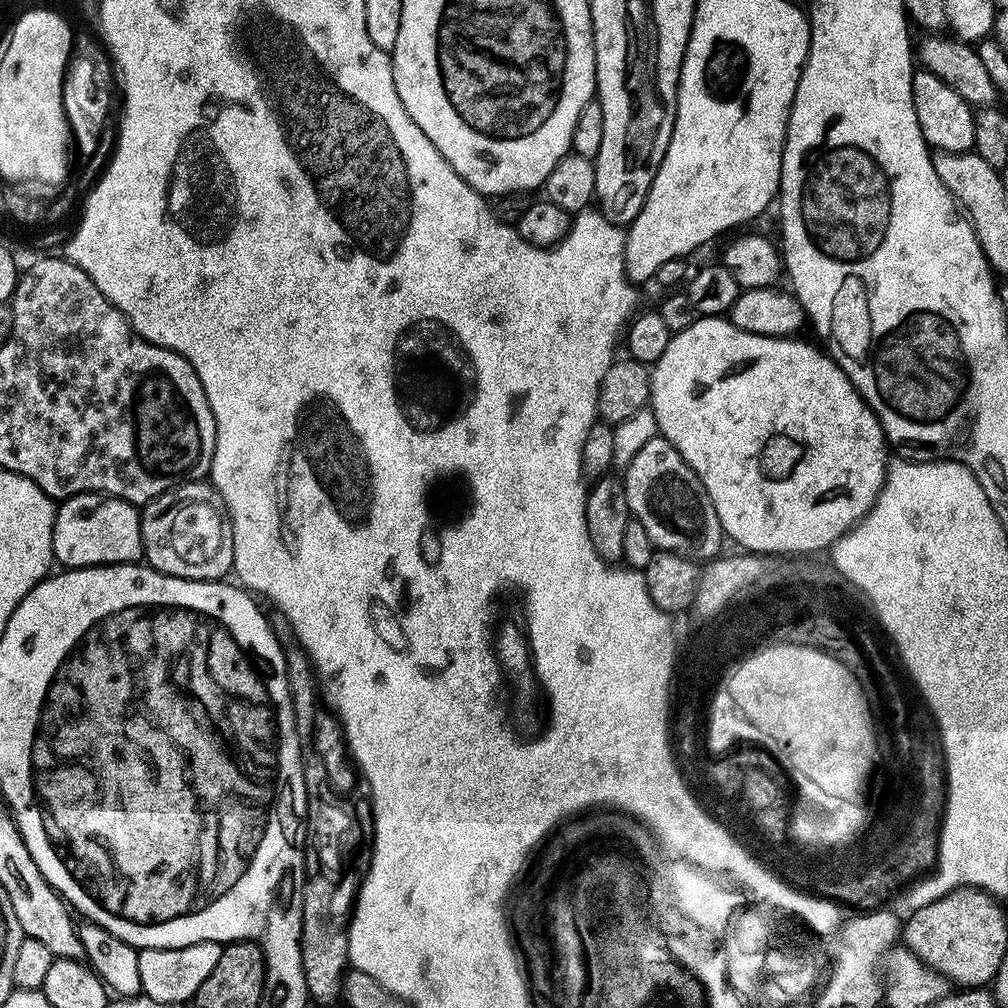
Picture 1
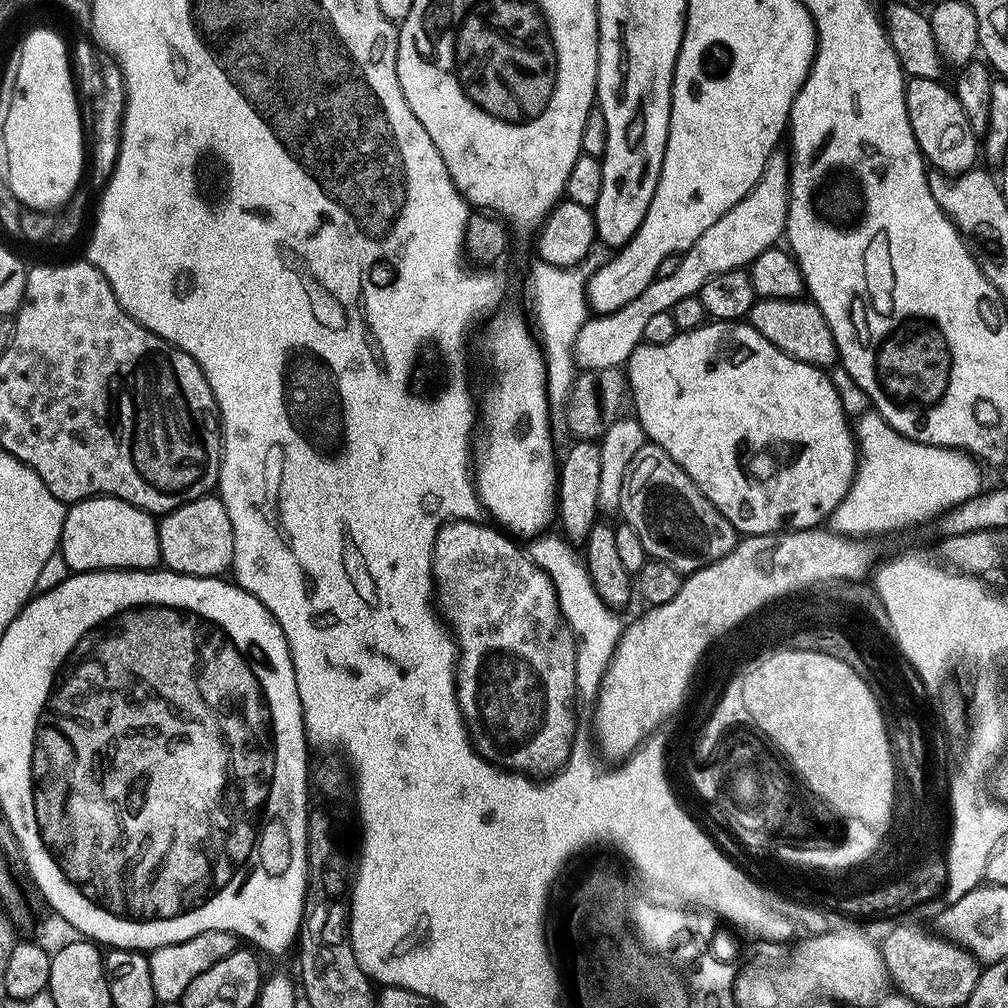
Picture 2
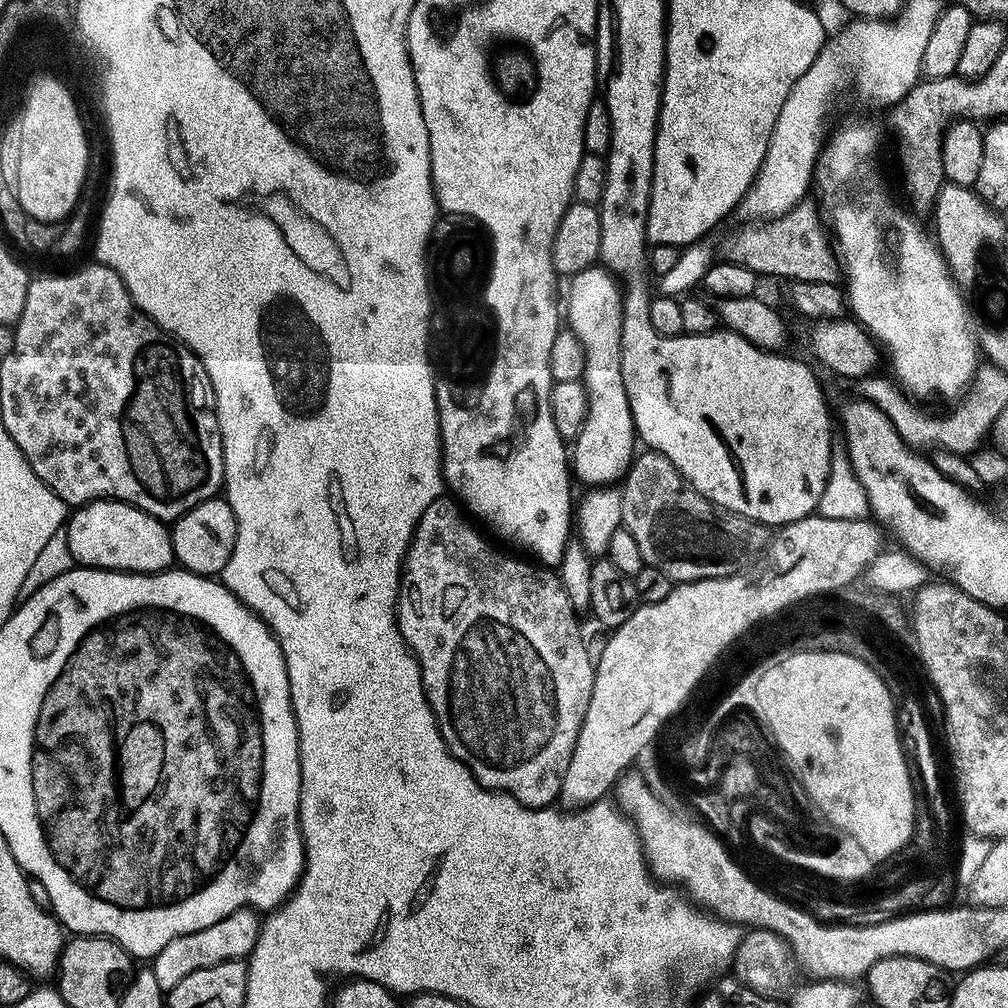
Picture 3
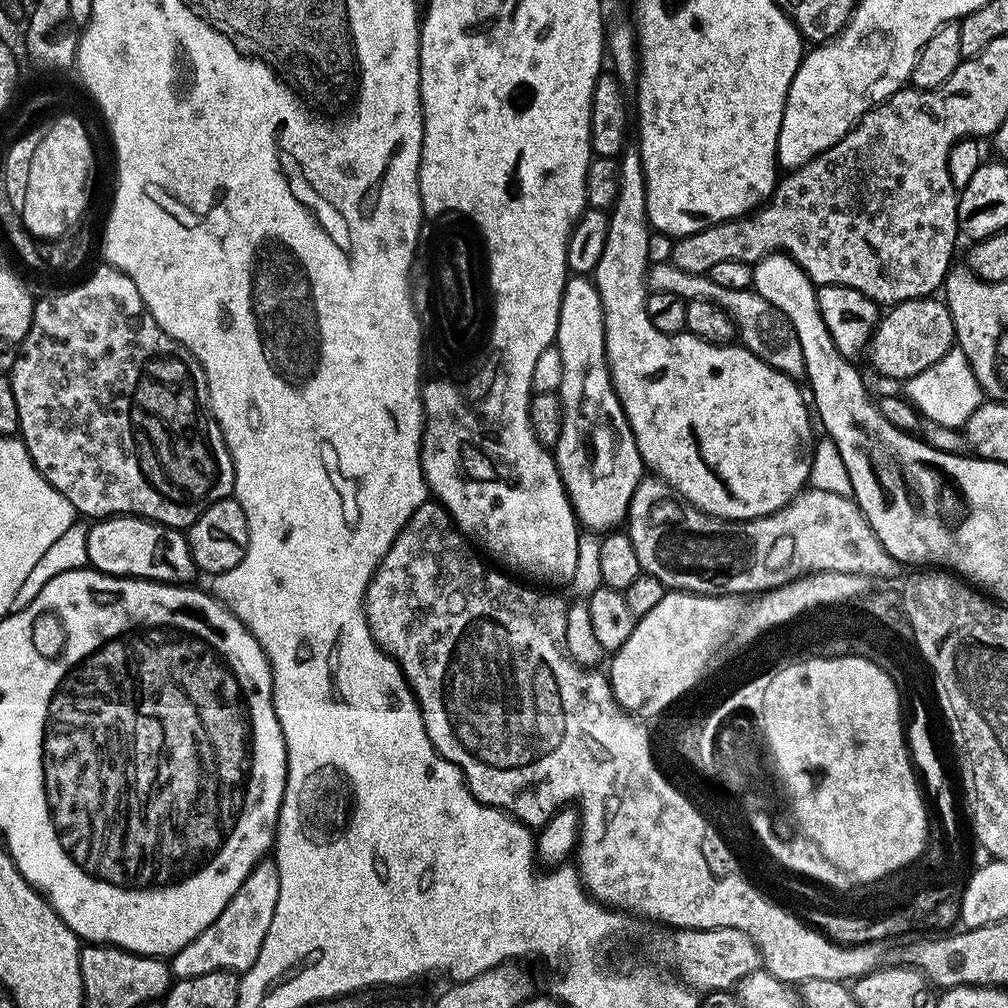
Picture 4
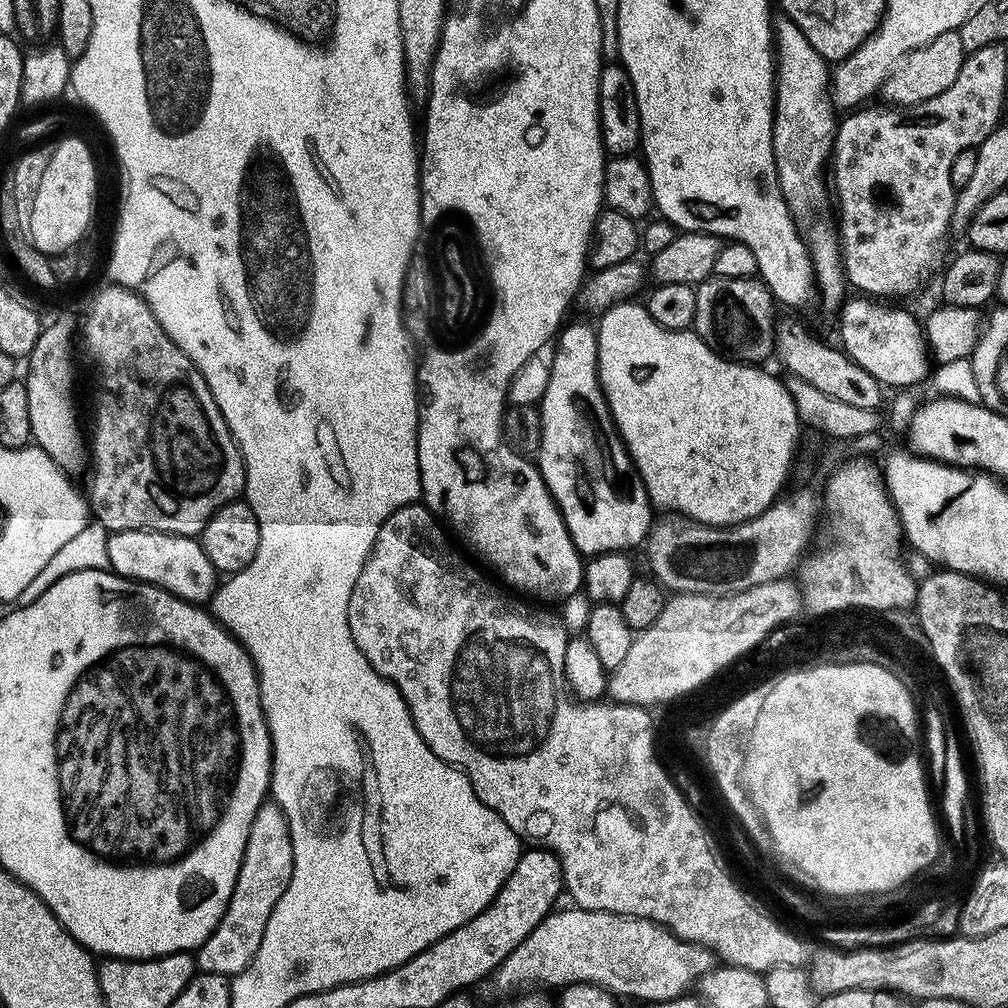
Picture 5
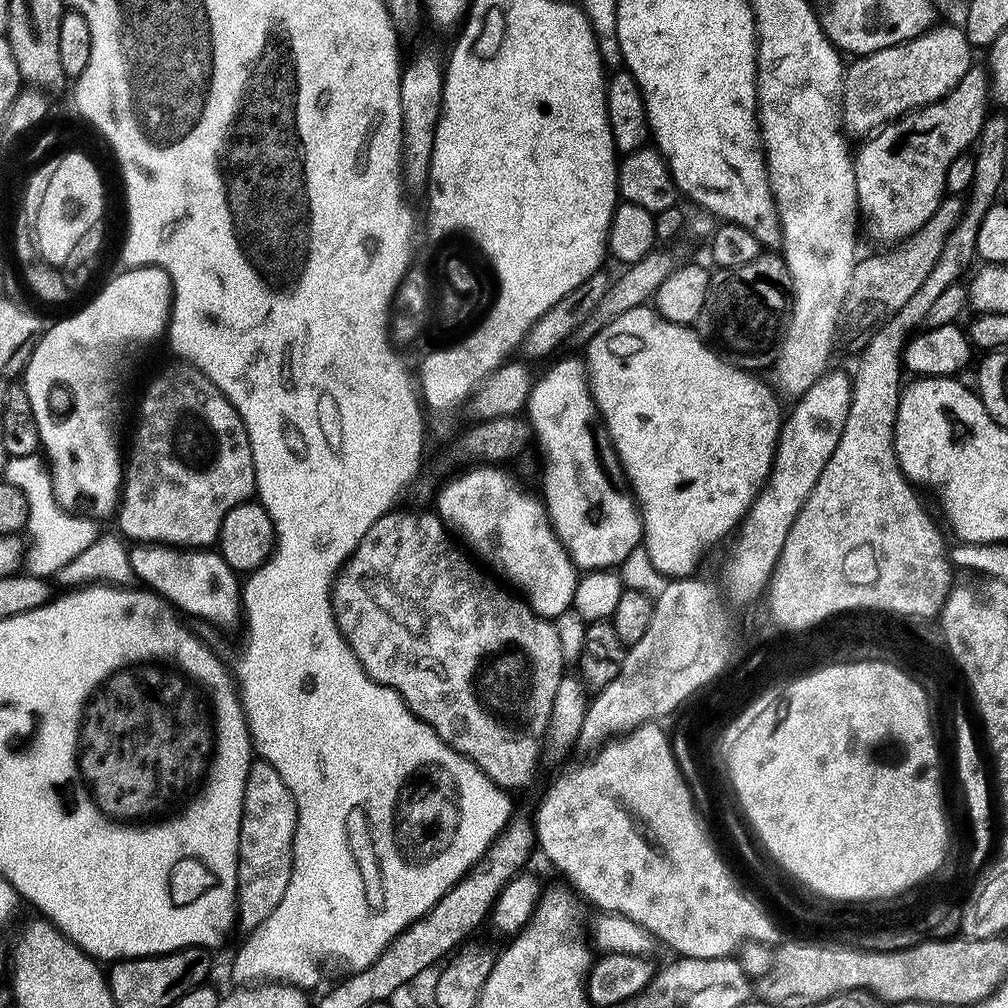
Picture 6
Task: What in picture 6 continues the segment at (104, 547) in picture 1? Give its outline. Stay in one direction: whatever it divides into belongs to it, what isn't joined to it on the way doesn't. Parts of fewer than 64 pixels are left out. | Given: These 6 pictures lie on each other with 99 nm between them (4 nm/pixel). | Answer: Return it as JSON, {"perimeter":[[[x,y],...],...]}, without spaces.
{"perimeter":[[[142,544],[133,547],[128,556],[135,579],[156,595],[163,596],[172,608],[181,613],[189,612],[200,620],[209,620],[220,628],[228,628],[235,620],[237,623],[241,619],[242,584],[219,551]]]}

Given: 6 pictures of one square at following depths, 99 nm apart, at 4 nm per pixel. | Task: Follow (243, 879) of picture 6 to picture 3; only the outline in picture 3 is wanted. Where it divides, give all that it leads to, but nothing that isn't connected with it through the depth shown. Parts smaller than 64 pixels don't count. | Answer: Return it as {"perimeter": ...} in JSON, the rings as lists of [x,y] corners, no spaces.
{"perimeter":[[[240,908],[226,918],[214,922],[214,926],[206,926],[206,930],[179,936],[162,946],[159,954],[150,960],[154,978],[158,978],[158,986],[167,994],[171,988],[178,986],[178,982],[182,982],[182,978],[186,978],[186,974],[194,974],[194,970],[206,970],[206,966],[218,966],[222,962],[244,960],[251,956],[262,927],[261,917],[256,916],[259,915],[253,909]]]}

